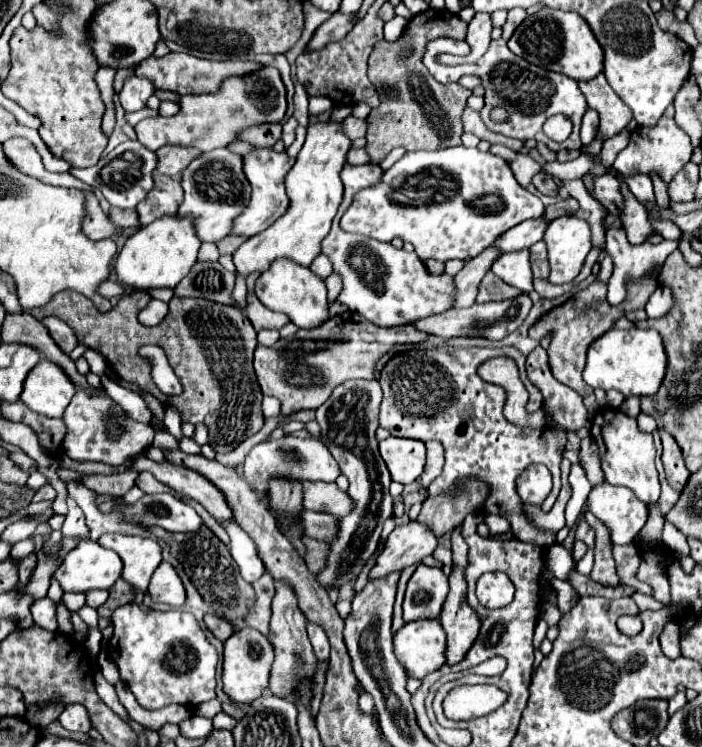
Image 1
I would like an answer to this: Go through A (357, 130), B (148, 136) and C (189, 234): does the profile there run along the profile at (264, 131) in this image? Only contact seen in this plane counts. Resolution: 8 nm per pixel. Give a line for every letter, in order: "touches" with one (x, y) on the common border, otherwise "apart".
A: apart
B: touches (258, 125)
C: apart

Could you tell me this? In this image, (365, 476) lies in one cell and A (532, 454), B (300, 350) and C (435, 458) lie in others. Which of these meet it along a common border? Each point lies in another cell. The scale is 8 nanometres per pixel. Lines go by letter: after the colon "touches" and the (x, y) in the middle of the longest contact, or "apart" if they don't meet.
A: touches (381, 401)
B: touches (342, 383)
C: apart

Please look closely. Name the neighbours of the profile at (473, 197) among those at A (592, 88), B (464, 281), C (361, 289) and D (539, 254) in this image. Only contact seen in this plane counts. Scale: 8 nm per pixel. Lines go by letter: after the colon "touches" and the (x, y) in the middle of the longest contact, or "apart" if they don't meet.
A: apart
B: touches (480, 252)
C: touches (348, 207)
D: apart

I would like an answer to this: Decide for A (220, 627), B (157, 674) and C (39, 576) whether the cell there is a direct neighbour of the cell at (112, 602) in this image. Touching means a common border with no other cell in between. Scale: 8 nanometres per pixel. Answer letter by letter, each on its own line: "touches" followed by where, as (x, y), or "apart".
A: apart
B: touches (120, 606)
C: apart

